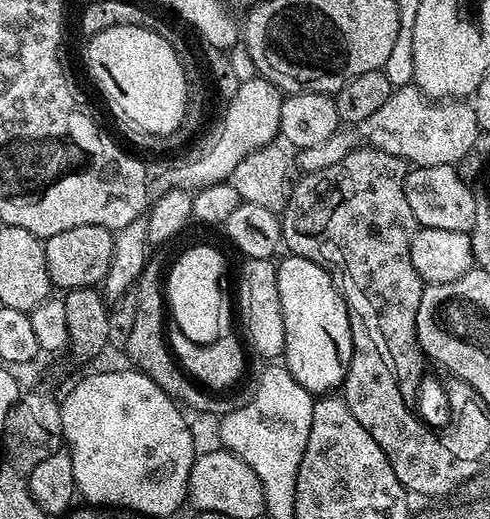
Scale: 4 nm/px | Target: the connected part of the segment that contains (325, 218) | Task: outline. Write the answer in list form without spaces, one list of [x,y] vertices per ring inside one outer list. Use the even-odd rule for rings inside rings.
[[[358,146],[338,164],[328,166],[322,172],[305,173],[301,177],[303,180],[291,187],[286,207],[280,213],[283,245],[293,255],[321,264],[334,279],[338,293],[345,300],[356,290],[356,286],[370,282],[372,288],[382,288],[382,304],[420,306],[424,281],[420,274],[416,274],[416,266],[412,266],[410,257],[412,238],[420,225],[414,221],[408,198],[404,198],[407,171],[408,164],[400,157],[369,146]]]

